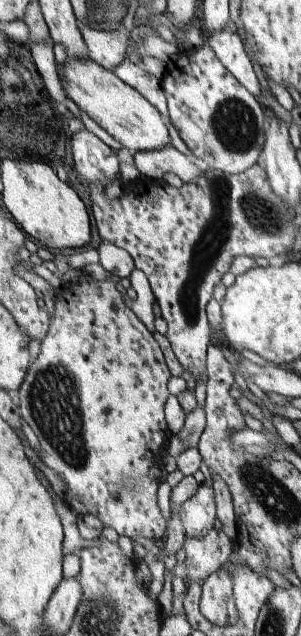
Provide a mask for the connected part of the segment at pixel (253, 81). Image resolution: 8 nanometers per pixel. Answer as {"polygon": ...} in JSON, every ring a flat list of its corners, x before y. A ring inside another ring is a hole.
{"polygon":[[235,28,221,29,207,34,207,43,222,63,255,97,261,97,260,81,250,55,246,52]]}

